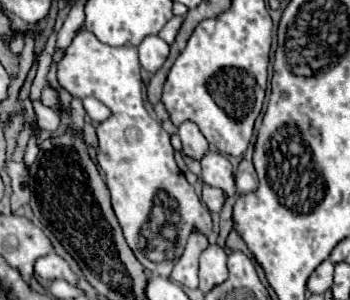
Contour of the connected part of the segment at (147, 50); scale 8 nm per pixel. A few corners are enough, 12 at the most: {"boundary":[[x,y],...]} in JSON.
{"boundary":[[159,35],[139,45],[139,61],[155,73],[169,57],[169,45]]}

